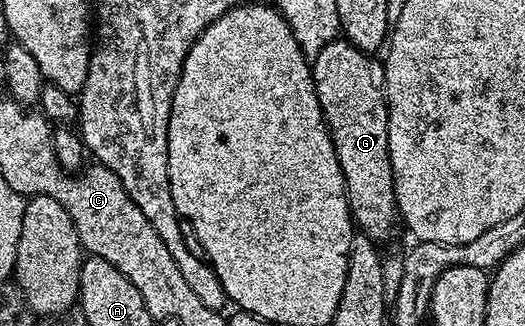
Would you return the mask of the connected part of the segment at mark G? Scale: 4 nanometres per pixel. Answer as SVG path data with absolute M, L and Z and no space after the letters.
M335 39L328 42L312 58L314 90L322 108L326 130L334 144L334 150L340 163L340 171L346 184L346 198L350 204L350 215L354 224L375 243L383 243L400 229L398 204L394 194L392 163L388 151L388 119L390 109L386 106L386 66L377 56L360 51L351 41Z

